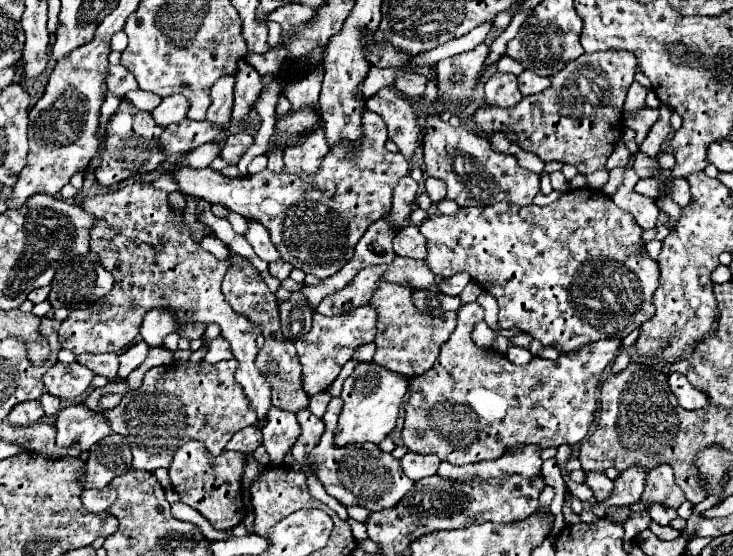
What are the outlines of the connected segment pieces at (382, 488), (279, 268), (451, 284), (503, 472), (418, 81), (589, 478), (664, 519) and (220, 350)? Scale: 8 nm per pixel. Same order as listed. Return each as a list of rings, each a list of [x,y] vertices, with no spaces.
[[[332,397],[326,413],[322,417],[322,421],[326,423],[324,435],[322,435],[320,443],[308,455],[314,475],[324,483],[328,495],[336,497],[342,505],[362,505],[370,511],[394,507],[412,489],[414,481],[410,481],[404,475],[400,461],[394,459],[390,453],[384,453],[378,445],[364,443],[364,445],[336,447],[334,433],[336,433],[336,419],[340,415],[340,407],[342,407],[342,399]]]
[[[278,261],[278,263],[270,263],[268,271],[270,271],[272,277],[276,277],[276,279],[282,281],[282,279],[286,279],[290,275],[292,267],[288,267],[288,263],[284,263],[284,261]]]
[[[460,272],[452,277],[445,279],[438,285],[439,291],[441,293],[459,296],[465,286],[472,280],[468,273]]]
[[[528,445],[528,447],[518,447],[516,451],[502,455],[492,463],[476,463],[476,465],[472,463],[464,467],[456,467],[452,463],[440,463],[438,475],[452,481],[470,481],[474,477],[488,481],[492,477],[504,479],[512,475],[520,475],[524,479],[536,479],[540,477],[540,465],[542,465],[540,453],[542,453],[540,447]]]
[[[404,73],[394,79],[394,87],[408,97],[420,97],[424,93],[424,85],[426,85],[426,79],[416,73]]]
[[[598,471],[586,475],[586,485],[594,491],[596,503],[602,503],[604,499],[608,499],[608,495],[612,493],[612,487],[614,487],[614,483],[604,473],[598,473]]]
[[[654,503],[650,507],[650,517],[652,521],[656,521],[658,525],[668,525],[672,519],[676,519],[676,509],[668,509],[668,507],[662,507],[658,503]]]
[[[218,337],[214,339],[212,343],[208,343],[208,353],[206,353],[206,361],[210,363],[218,363],[218,361],[224,361],[224,359],[232,359],[232,351],[228,347],[228,343],[224,341],[224,337]]]

